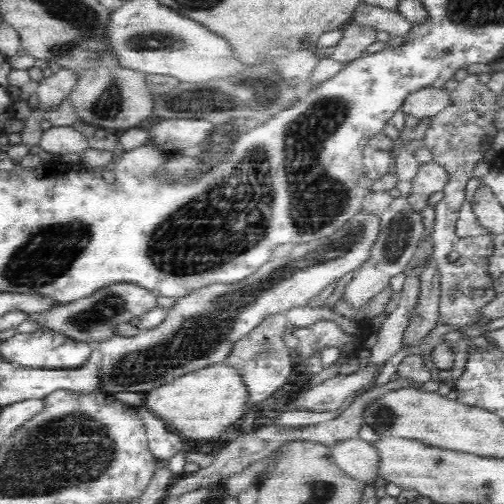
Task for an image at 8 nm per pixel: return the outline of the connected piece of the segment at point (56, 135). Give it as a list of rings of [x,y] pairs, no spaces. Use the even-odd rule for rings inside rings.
[[[54,126],[43,132],[39,142],[42,150],[54,154],[81,154],[89,147],[84,134],[70,126]]]

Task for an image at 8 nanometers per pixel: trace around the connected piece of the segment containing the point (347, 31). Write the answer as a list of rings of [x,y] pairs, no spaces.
[[[353,21],[349,22],[343,28],[341,40],[334,46],[334,51],[328,58],[338,62],[338,64],[348,64],[355,58],[366,53],[366,48],[370,46],[375,39],[375,32],[372,28],[361,26]]]

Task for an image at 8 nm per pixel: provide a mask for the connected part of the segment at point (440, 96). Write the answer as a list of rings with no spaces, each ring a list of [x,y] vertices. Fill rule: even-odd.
[[[423,89],[406,98],[402,112],[410,118],[432,118],[448,105],[447,90]]]

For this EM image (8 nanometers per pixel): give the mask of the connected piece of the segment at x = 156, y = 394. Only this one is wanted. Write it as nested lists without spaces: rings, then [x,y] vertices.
[[[222,362],[158,386],[147,393],[144,404],[150,413],[163,420],[169,430],[174,430],[184,440],[218,440],[228,434],[230,427],[245,412],[246,397],[240,375]]]

